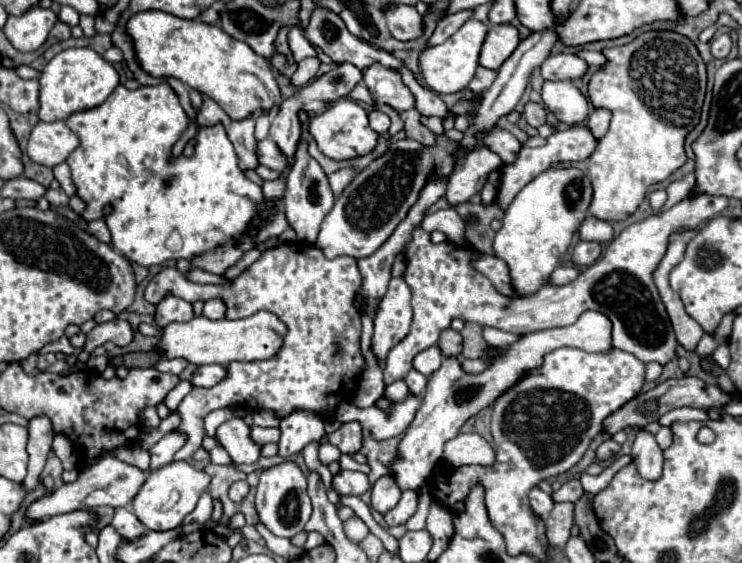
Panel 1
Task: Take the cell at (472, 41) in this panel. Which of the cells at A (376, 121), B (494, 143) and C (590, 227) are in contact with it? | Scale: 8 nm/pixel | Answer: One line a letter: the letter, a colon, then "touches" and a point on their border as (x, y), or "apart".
A: apart
B: apart
C: apart

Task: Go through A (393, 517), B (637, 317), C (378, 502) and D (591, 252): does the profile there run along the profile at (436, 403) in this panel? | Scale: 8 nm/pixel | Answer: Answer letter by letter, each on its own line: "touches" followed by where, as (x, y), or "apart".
A: touches (410, 489)
B: touches (575, 321)
C: touches (395, 480)
D: apart

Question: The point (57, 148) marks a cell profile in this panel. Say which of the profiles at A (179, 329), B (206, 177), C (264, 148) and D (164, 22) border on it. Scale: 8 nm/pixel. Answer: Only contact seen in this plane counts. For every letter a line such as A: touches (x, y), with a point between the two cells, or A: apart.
A: apart
B: touches (75, 135)
C: apart
D: apart

